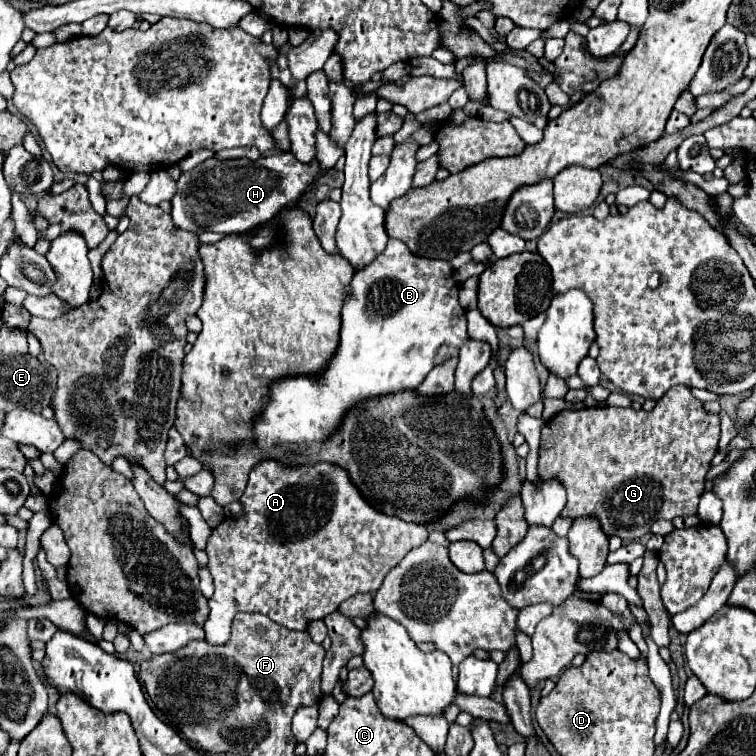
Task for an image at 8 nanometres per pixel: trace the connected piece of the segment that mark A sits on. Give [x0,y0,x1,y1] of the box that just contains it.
[205,459,427,645]

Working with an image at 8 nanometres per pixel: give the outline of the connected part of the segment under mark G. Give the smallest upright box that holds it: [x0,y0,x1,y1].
[539,387,719,539]

